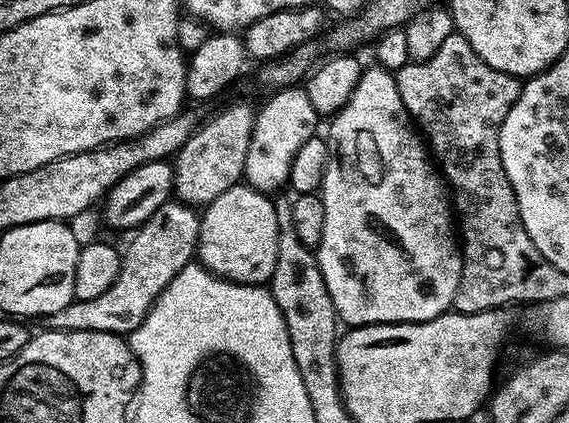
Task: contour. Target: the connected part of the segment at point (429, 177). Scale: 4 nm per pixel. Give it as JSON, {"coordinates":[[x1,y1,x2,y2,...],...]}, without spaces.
{"coordinates":[[377,65,367,66,362,72,352,97,341,107,337,115,329,120,329,123,330,160,326,166,324,181,320,188,320,194,324,201,324,237,316,248,316,254,320,273,324,273,324,285,328,285,328,297,332,297,332,305,336,309,339,320,350,327,365,327,367,323,432,321,436,317,447,314,454,305,456,285,460,285,460,269,462,268,460,239,456,234,452,199,448,194,447,184,444,182,439,168,432,162,431,152,428,150,423,136,412,126,412,120,406,111,404,101,400,101,400,89,396,89,393,74]]}

